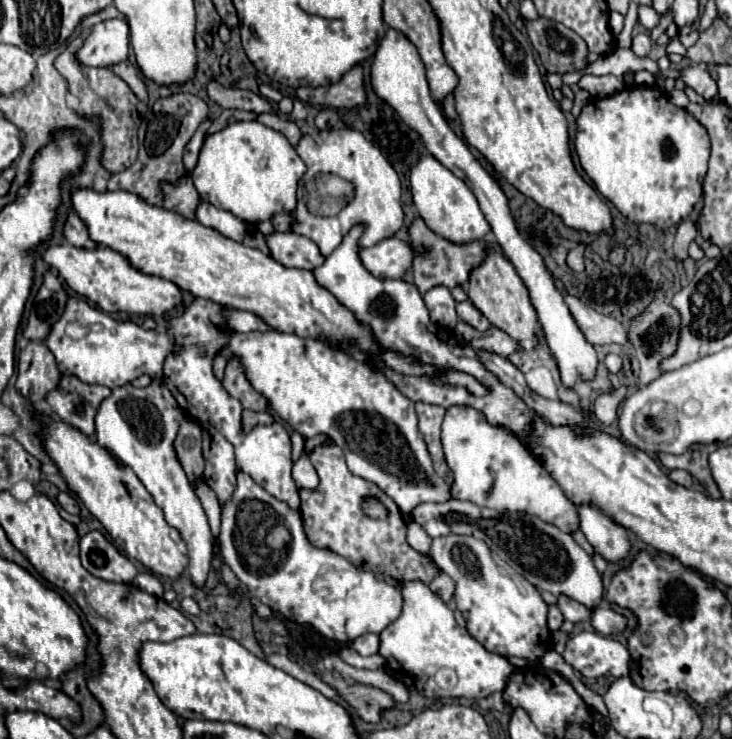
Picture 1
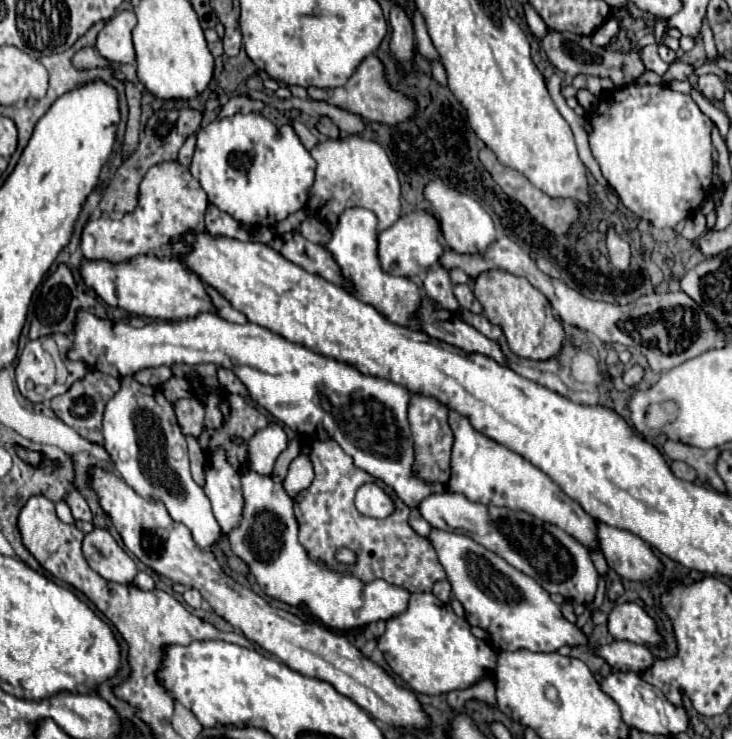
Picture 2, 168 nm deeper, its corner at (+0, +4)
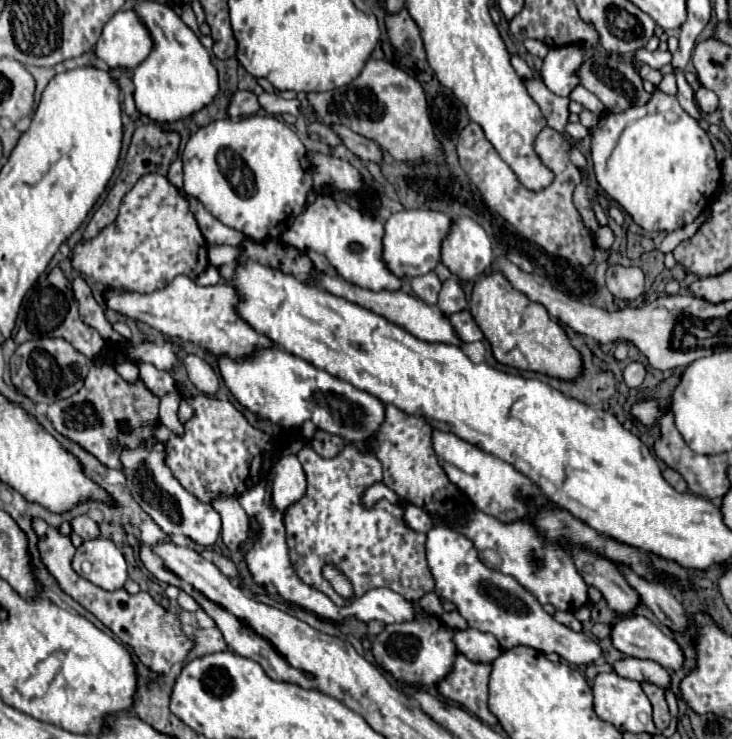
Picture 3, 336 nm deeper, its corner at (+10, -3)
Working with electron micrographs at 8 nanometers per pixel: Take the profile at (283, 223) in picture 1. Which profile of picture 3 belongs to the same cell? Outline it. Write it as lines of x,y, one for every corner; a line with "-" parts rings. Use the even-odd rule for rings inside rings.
306,251
306,255
310,257
310,261
314,263
314,267
316,267
318,271
324,271
324,273
328,273
328,275
336,275
334,267
326,261
324,255
320,255
320,253
316,253
316,251

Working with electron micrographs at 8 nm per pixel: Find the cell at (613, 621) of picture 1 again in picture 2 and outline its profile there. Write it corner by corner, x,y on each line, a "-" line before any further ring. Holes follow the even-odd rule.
636,602
618,604
608,616
608,630
616,640
628,640
644,646
662,646
664,638
658,632
656,620
646,614

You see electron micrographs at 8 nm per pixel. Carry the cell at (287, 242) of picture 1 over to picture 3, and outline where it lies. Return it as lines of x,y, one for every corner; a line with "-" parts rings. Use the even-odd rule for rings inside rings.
318,271
314,275
314,281
320,289
326,289
328,293
332,293
336,297
342,297
350,303
356,303
364,309
370,309
376,315
382,315
384,319
388,319
390,323
396,323
398,327
404,327
408,333
416,335
418,339
424,339
424,341
430,341
430,343
448,343
448,345
462,347
460,339
456,339
456,331
452,331
452,325
448,323
448,315
444,315
436,305
428,305
414,295
408,295
404,291
378,291
378,293
374,293
374,291
368,291
368,289
362,289
358,285
348,283
346,279
338,277
338,275
328,275
328,273
322,273
322,271

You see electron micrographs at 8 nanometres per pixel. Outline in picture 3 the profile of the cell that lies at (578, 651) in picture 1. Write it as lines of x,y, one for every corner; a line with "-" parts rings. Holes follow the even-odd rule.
624,657
620,661
616,661
612,665
612,669
616,671
616,675
624,677
624,679
632,679
632,681
646,681
646,683
654,683
662,689
670,687
670,675
668,671
648,659
634,659
634,657

